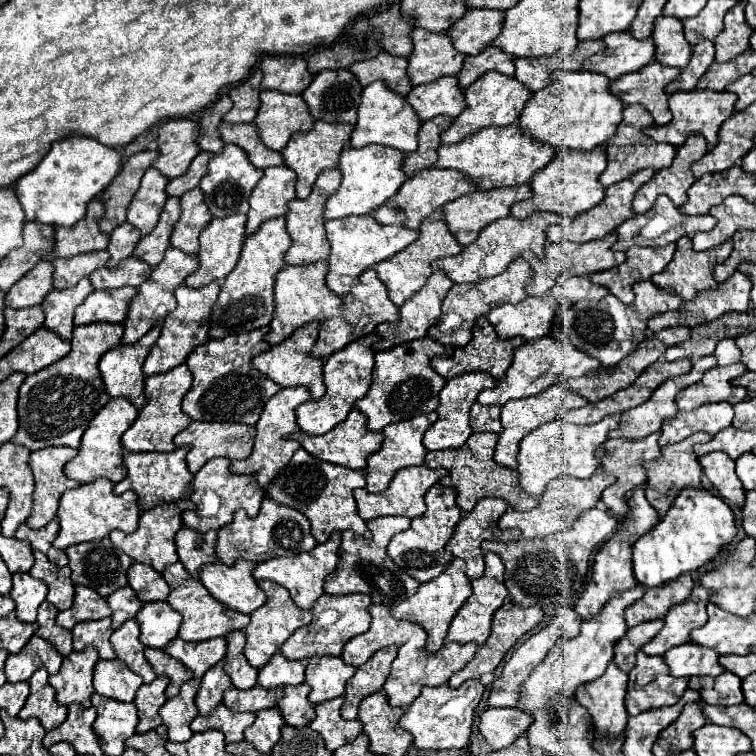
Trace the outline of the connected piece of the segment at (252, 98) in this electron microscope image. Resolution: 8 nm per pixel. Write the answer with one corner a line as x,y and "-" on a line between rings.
256,68
252,76
248,76
240,86
232,88
228,92
230,100
234,102
232,110
224,114
224,122
252,122
258,108
260,108
260,82
262,82
262,72

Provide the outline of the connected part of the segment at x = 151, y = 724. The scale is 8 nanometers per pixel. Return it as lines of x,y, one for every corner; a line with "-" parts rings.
158,676
154,682
150,684
142,684
136,692
136,698
134,698
134,704
138,708
138,726
136,726
136,732
142,734
142,732
148,732
148,730
154,730
162,724
160,716
158,716
158,710
160,706
166,702
166,696
164,696
164,690
166,686
170,684
168,678
164,676

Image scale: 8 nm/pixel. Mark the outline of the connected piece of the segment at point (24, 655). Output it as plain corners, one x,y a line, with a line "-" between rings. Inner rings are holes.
34,634
32,640
28,640
28,644
18,654
8,656
6,680
12,684
30,680
30,676
38,668
46,668
48,674
56,674
60,670
60,664
62,664
62,656
52,648
52,644

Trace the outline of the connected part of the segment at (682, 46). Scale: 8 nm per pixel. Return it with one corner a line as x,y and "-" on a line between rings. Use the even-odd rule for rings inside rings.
658,16
654,22
652,40
656,44
656,60
664,66
684,68
690,60
692,46
682,36
682,22
678,18

